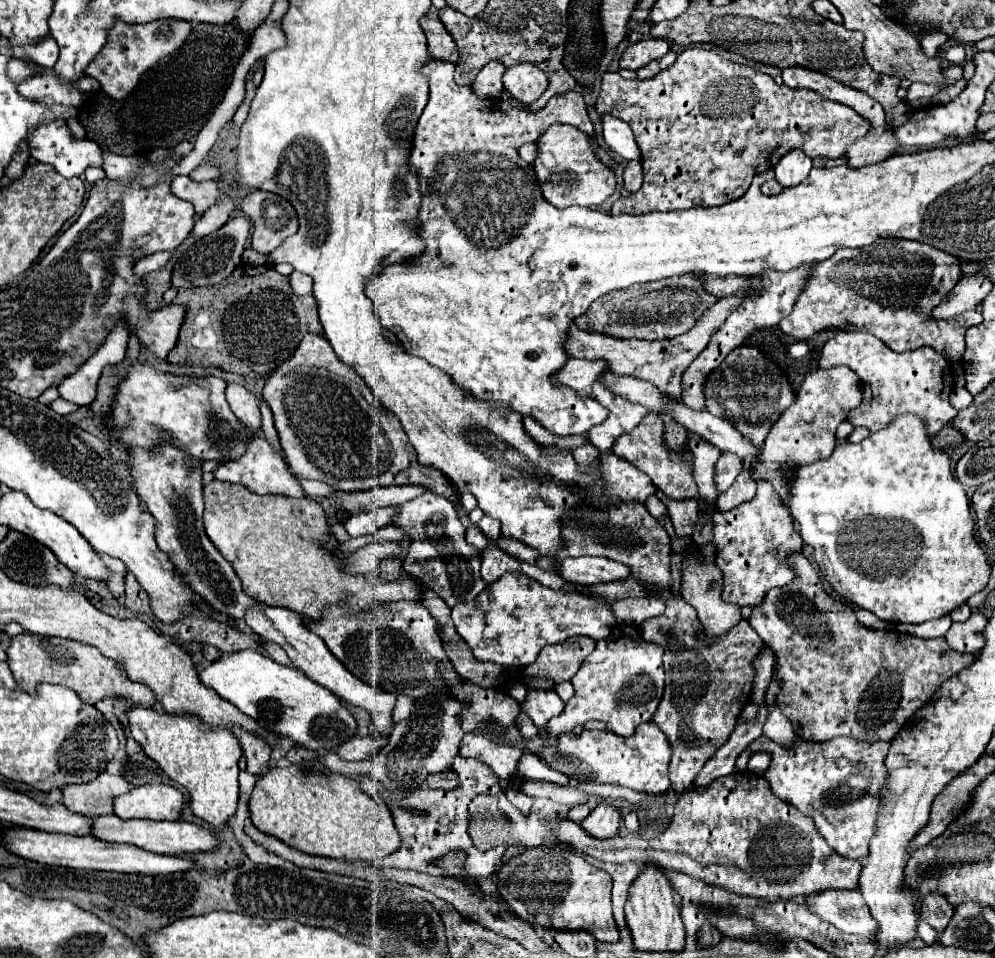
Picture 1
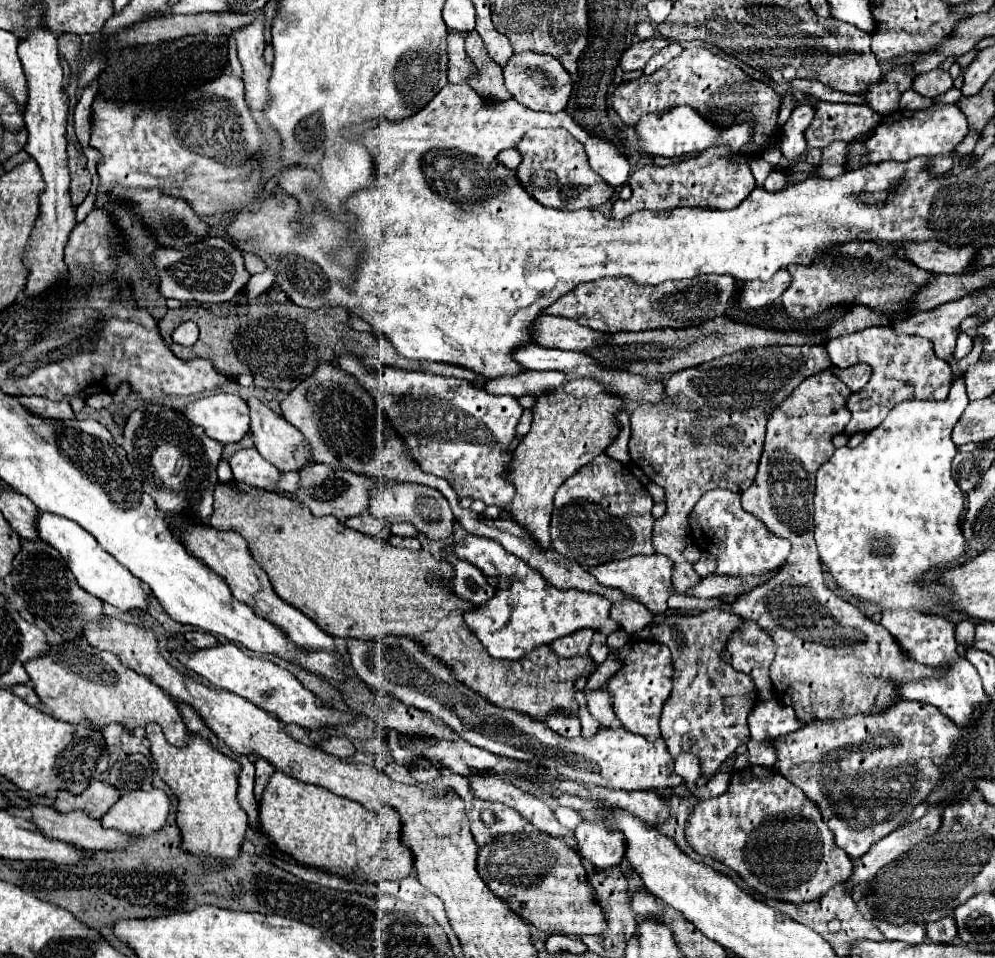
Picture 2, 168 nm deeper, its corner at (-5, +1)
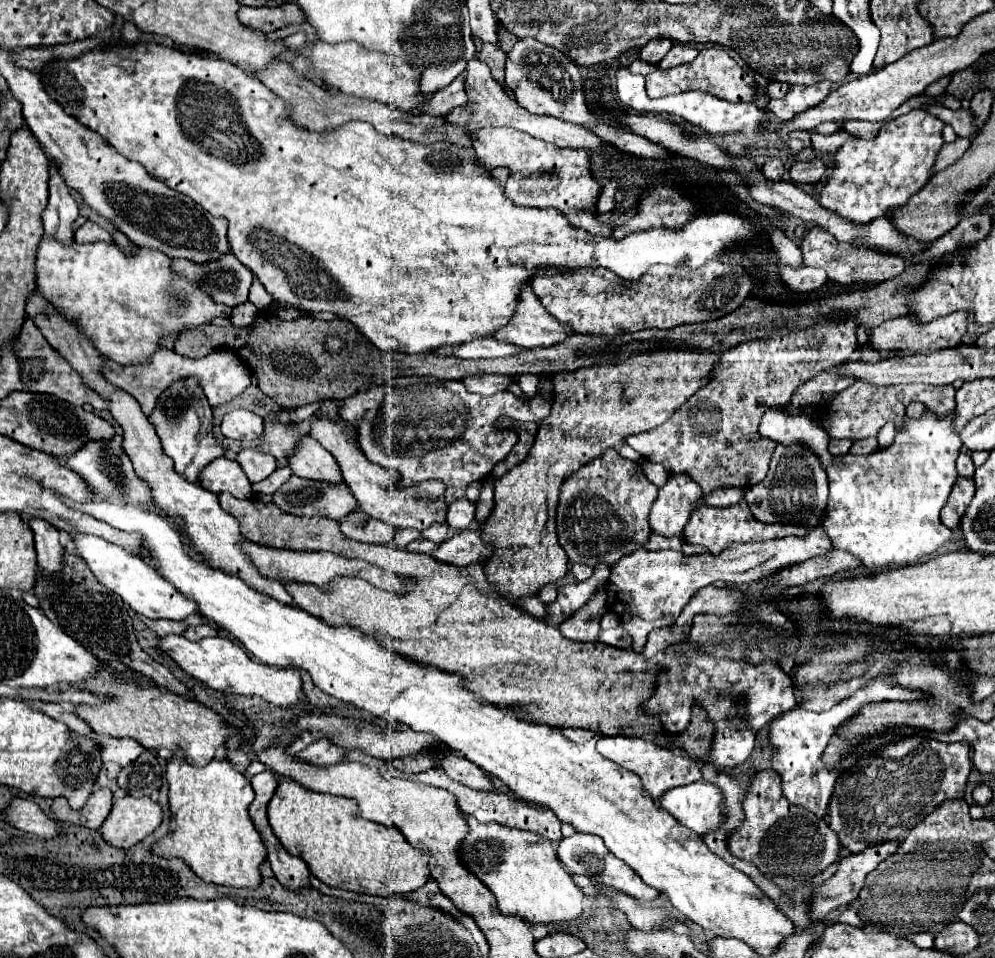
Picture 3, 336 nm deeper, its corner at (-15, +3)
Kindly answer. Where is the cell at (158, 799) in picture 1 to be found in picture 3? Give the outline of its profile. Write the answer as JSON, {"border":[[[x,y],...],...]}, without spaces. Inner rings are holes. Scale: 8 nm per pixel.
{"border":[[[125,795],[113,803],[111,813],[101,825],[99,833],[111,847],[129,849],[149,833],[153,833],[163,819],[161,805],[149,797],[135,799]]]}

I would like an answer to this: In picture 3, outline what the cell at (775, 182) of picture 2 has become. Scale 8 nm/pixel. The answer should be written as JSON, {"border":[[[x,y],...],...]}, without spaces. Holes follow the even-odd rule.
{"border":[[[771,157],[771,159],[767,159],[767,161],[763,163],[761,171],[763,171],[763,175],[765,175],[767,179],[781,179],[783,173],[785,173],[785,163],[783,163],[779,157]]]}

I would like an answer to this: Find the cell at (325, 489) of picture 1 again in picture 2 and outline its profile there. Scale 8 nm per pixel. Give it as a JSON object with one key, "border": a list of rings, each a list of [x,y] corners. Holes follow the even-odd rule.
{"border":[[[289,471],[289,473],[281,473],[281,489],[285,493],[293,493],[299,487],[299,473],[297,471]]]}

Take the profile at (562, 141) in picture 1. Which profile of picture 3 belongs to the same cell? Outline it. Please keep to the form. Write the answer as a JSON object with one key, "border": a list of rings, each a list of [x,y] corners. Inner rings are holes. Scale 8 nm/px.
{"border":[[[483,127],[471,131],[473,147],[477,153],[477,161],[485,169],[507,167],[509,179],[503,187],[505,197],[513,205],[523,207],[537,207],[537,209],[559,209],[567,221],[577,227],[585,229],[593,235],[609,237],[613,229],[597,221],[595,203],[601,195],[601,185],[591,175],[589,169],[589,155],[583,149],[555,149],[555,145],[547,145],[539,139],[533,139],[527,133],[519,133],[515,129],[497,129],[497,127]]]}

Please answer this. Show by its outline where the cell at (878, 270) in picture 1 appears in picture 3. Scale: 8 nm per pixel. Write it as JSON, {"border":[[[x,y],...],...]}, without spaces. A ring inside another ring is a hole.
{"border":[[[811,227],[803,241],[801,241],[801,249],[803,249],[803,261],[807,267],[819,267],[825,269],[829,279],[841,285],[853,285],[857,281],[865,281],[865,283],[879,283],[885,279],[895,277],[895,273],[901,273],[905,269],[905,261],[901,257],[895,255],[881,255],[875,249],[855,249],[851,247],[851,243],[839,243],[833,235],[829,235],[825,229],[821,227]]]}

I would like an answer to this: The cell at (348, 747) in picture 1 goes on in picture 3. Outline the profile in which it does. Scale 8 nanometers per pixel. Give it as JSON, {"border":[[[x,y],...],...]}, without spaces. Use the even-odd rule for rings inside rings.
{"border":[[[319,739],[311,745],[307,745],[303,751],[297,753],[297,759],[315,767],[327,767],[327,765],[335,765],[339,761],[343,761],[347,749],[333,745],[329,739]]]}

